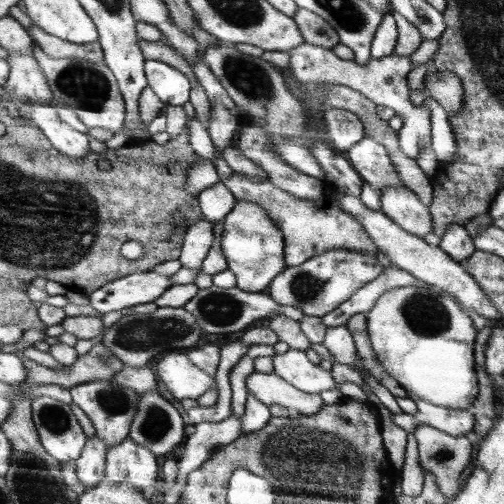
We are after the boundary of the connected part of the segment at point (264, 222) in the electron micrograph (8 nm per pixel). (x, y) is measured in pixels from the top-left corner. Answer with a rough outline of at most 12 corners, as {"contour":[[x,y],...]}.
{"contour":[[236,201],[220,246],[236,287],[265,292],[286,268],[283,232]]}

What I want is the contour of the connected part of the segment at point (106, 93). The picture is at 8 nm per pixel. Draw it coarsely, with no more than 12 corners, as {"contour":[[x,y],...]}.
{"contour":[[33,48],[54,101],[89,129],[116,132],[128,112],[102,61]]}

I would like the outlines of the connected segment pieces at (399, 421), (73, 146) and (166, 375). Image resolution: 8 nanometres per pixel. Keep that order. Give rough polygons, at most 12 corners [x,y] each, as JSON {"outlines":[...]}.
{"outlines":[[[416,396],[414,414],[391,413],[406,432],[430,425],[454,436],[473,430],[470,409],[436,406]],[[54,103],[22,105],[58,152],[82,160],[88,134],[61,122]],[[185,351],[156,364],[160,384],[177,398],[197,399],[217,388],[215,377]]]}

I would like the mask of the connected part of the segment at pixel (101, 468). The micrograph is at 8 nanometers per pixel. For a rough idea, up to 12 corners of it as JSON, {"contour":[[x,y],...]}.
{"contour":[[89,438],[75,461],[87,488],[105,478],[107,444]]}

